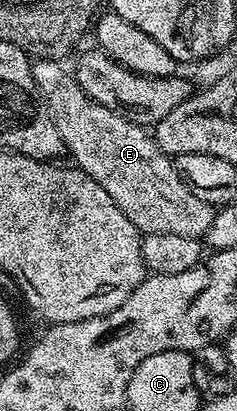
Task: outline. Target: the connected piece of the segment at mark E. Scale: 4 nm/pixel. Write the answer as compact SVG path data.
M33 60L32 74L34 75L34 83L36 91L44 106L48 109L50 119L54 123L54 127L58 127L58 135L62 135L62 143L66 150L67 156L72 156L75 168L80 169L86 175L90 175L90 179L94 179L94 183L98 183L102 187L102 191L106 191L106 195L110 195L110 199L114 199L114 203L122 211L122 215L126 215L126 219L130 219L130 223L134 223L134 227L139 229L141 234L157 233L158 235L186 235L187 237L203 238L207 230L214 223L217 210L210 203L206 203L206 199L198 199L198 195L194 195L194 191L190 191L190 187L186 187L186 183L182 183L182 179L178 175L173 158L163 153L158 147L155 136L145 126L135 125L130 119L126 119L122 115L118 115L114 111L110 111L110 107L102 107L102 103L94 103L94 99L90 99L86 95L86 91L82 91L82 87L78 87L75 76L71 72L63 73L60 70L61 62L59 60Z

